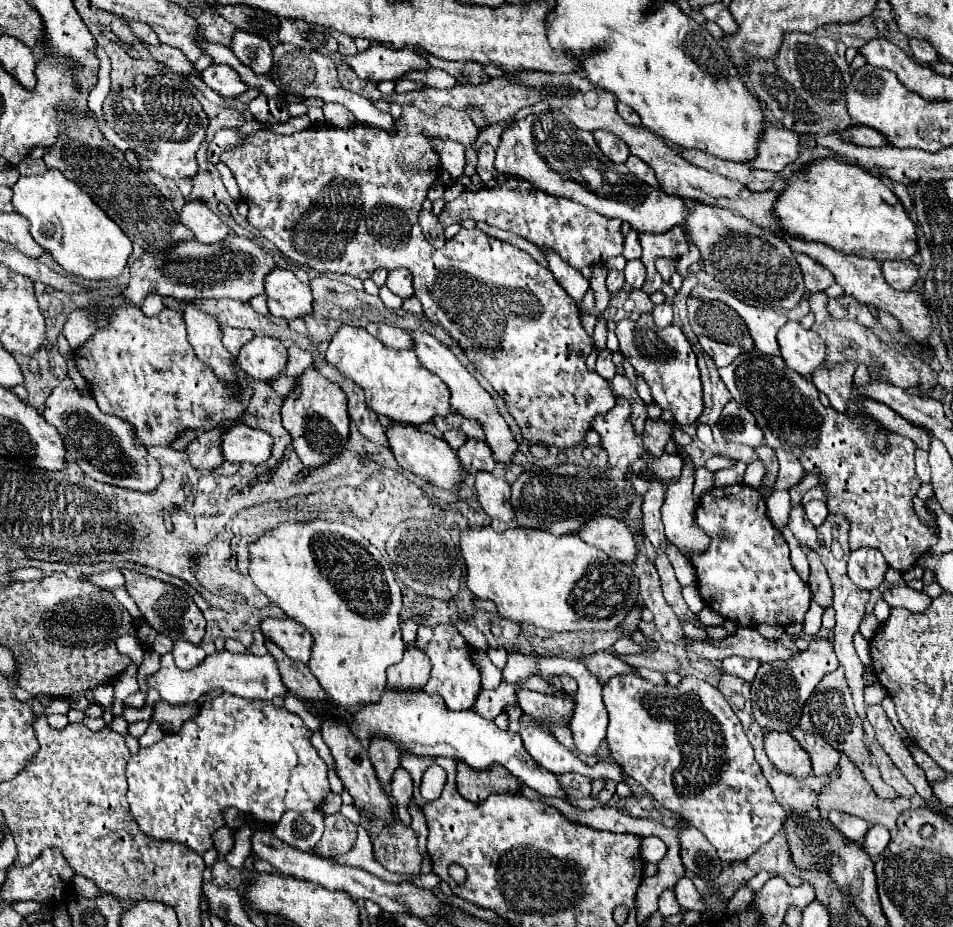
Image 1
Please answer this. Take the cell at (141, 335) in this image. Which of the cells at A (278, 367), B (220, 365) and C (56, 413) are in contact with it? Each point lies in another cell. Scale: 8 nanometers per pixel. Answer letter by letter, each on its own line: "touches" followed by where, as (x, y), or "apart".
A: touches (243, 372)
B: touches (198, 357)
C: touches (118, 417)

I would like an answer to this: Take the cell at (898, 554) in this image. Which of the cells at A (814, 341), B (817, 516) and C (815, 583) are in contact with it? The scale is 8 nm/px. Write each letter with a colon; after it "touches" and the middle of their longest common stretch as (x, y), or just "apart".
A: touches (791, 368)
B: touches (827, 508)
C: apart

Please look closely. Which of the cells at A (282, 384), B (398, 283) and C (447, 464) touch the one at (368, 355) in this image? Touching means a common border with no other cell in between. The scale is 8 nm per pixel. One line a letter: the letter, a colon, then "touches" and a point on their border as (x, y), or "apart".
A: apart
B: apart
C: touches (405, 423)

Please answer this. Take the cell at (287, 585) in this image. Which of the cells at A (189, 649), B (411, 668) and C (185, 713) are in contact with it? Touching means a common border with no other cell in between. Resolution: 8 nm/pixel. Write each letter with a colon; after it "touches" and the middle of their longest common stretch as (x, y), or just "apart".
A: apart
B: touches (394, 664)
C: apart

